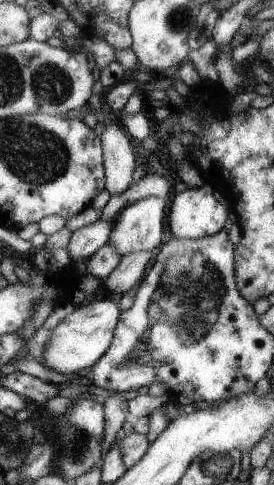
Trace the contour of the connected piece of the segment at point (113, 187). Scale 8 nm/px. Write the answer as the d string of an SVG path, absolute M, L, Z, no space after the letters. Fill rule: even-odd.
M93 96L87 102L100 124L106 126L101 139L103 148L103 163L105 166L105 190L111 196L122 194L134 182L133 172L136 167L131 138L124 134L117 116L106 118L102 98Z

